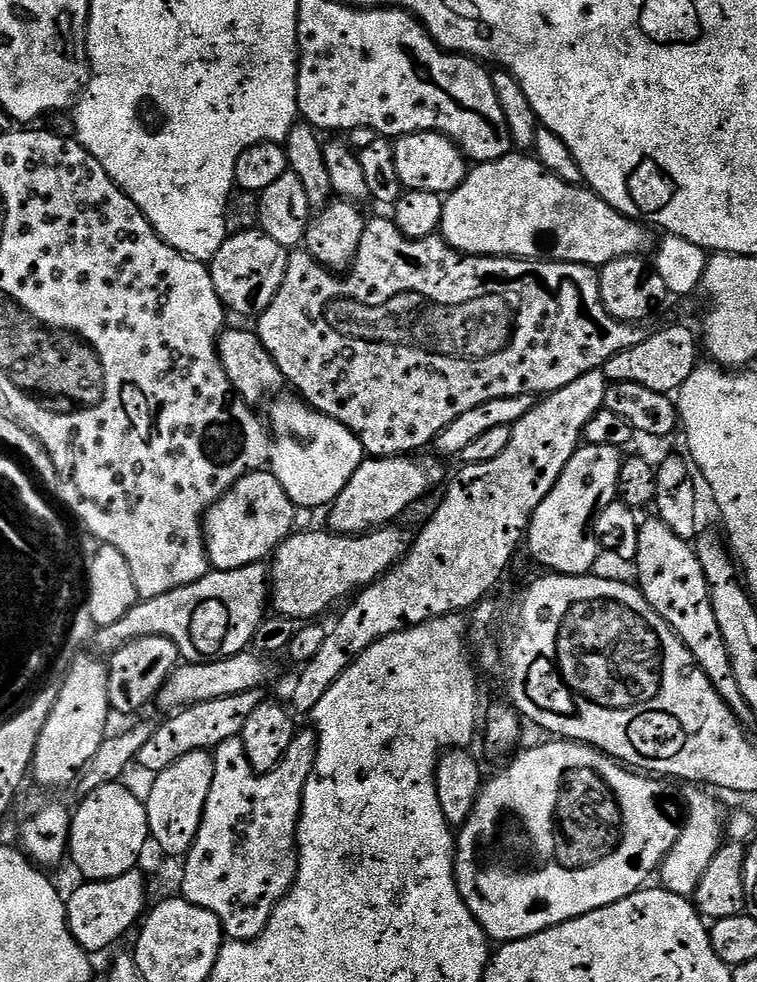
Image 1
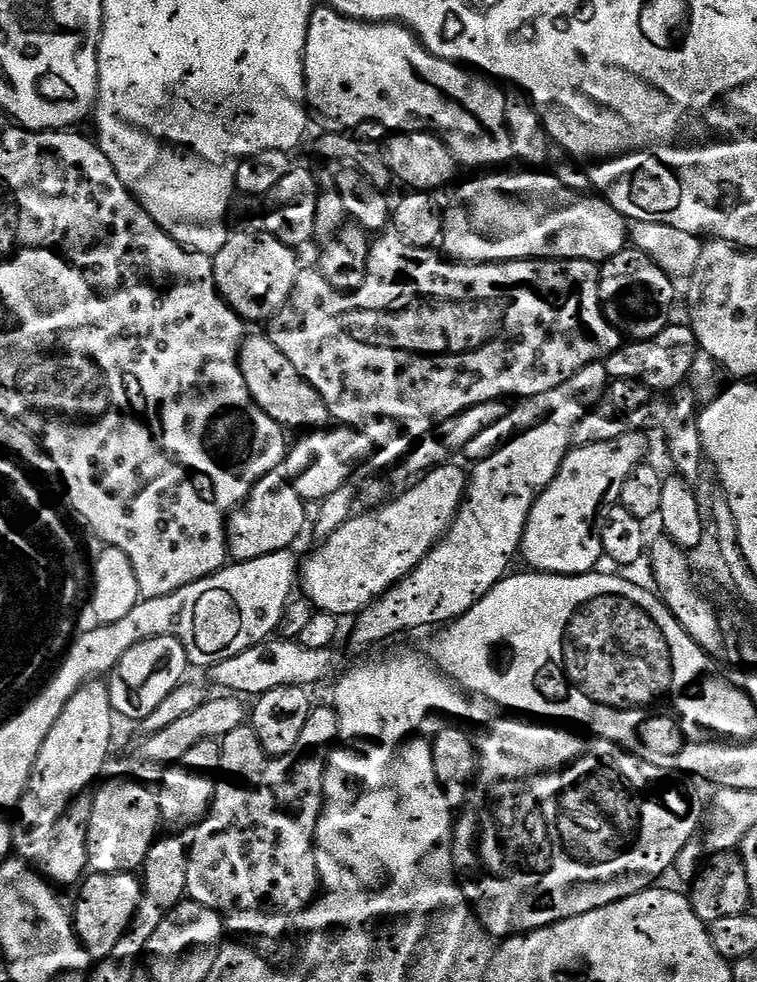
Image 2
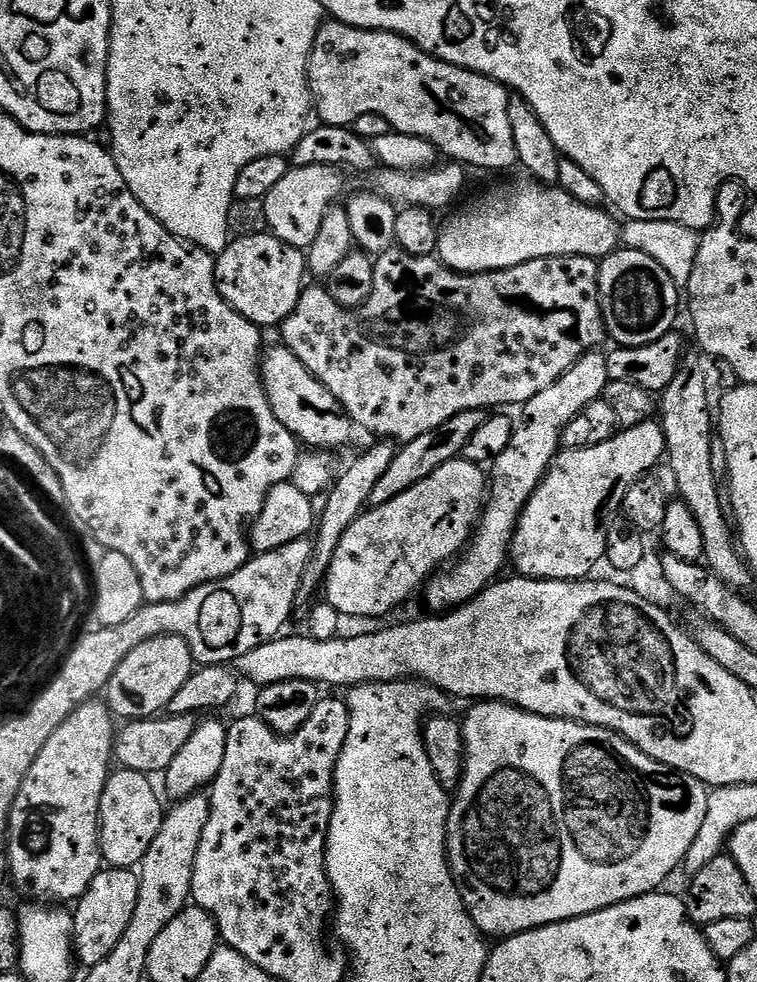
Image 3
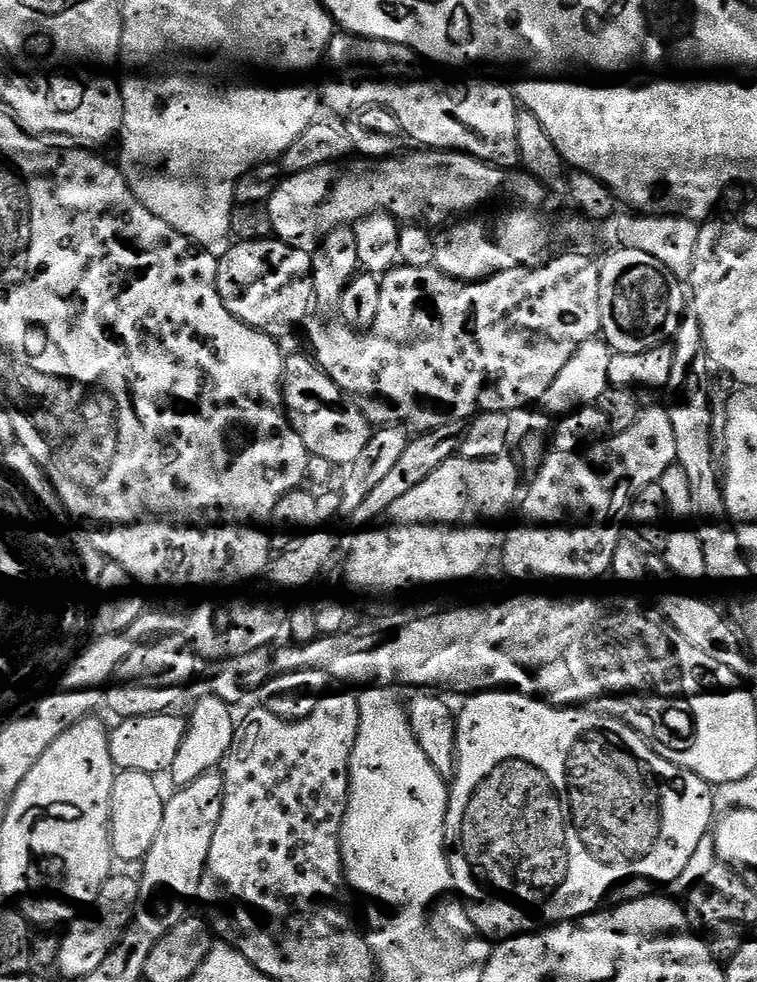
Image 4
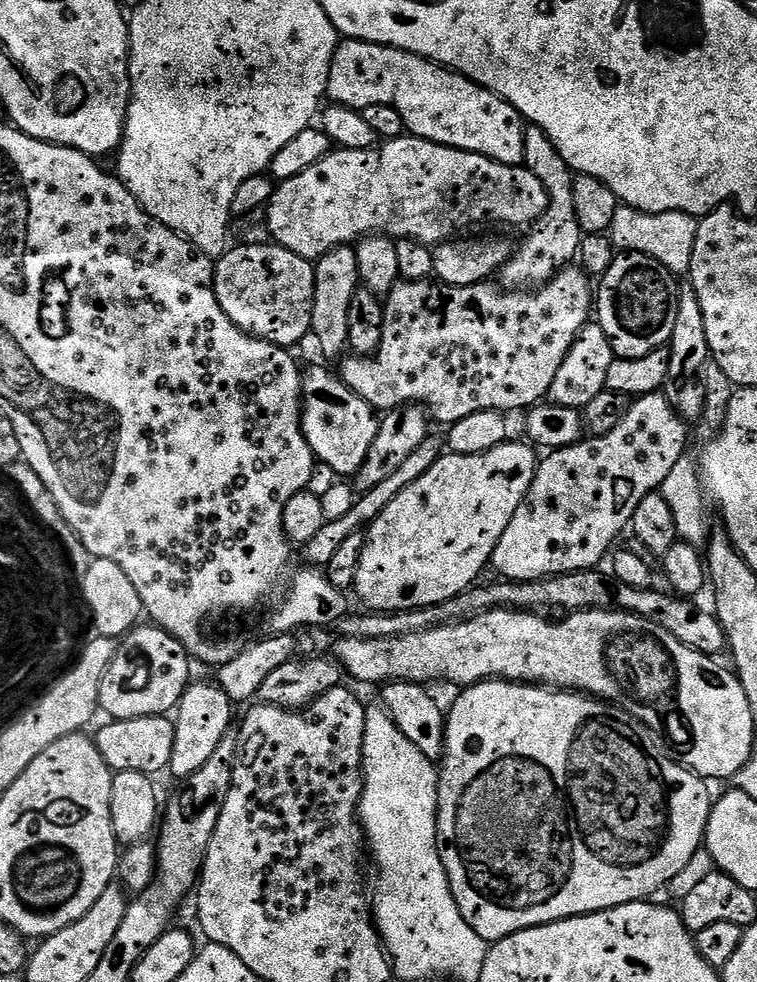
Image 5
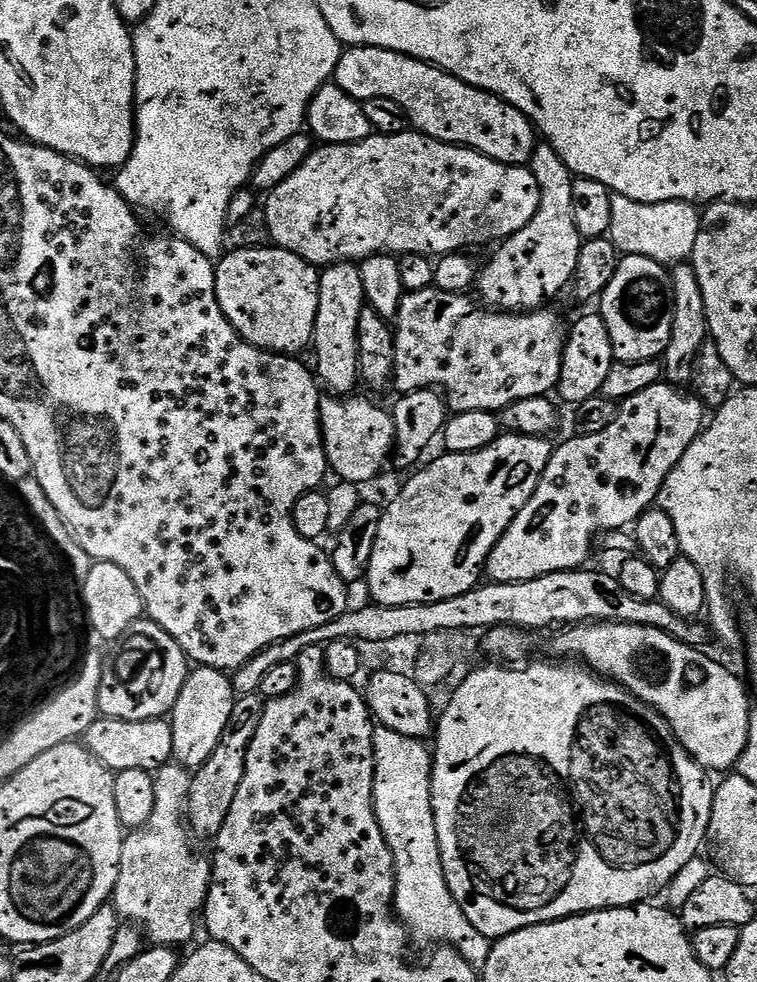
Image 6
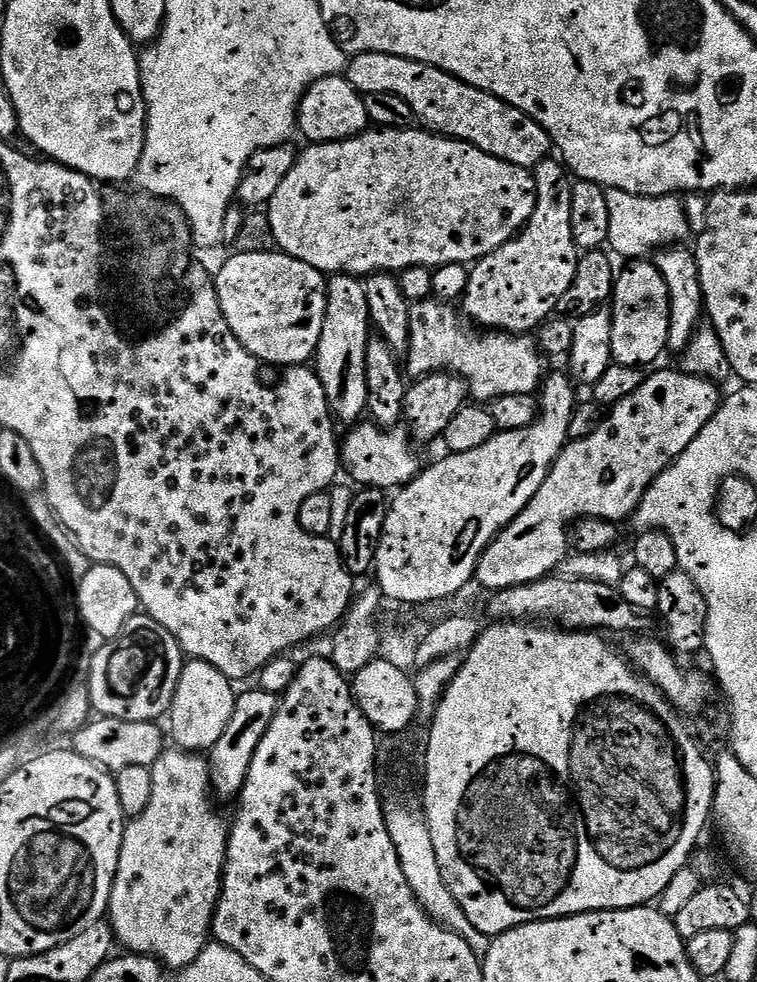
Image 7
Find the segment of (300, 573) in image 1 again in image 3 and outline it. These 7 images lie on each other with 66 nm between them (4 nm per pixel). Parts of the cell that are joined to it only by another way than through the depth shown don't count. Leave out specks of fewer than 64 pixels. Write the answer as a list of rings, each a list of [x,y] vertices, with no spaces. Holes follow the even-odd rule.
[[[457,458],[438,466],[430,478],[422,478],[418,486],[410,486],[398,498],[361,512],[342,534],[325,575],[322,593],[328,599],[327,607],[347,618],[384,616],[406,603],[469,547],[489,491],[485,469]]]

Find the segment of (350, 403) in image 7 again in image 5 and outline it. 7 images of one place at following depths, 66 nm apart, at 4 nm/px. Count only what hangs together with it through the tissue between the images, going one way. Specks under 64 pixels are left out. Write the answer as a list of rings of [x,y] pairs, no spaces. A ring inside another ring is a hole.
[[[341,246],[330,250],[315,261],[316,281],[314,282],[314,302],[312,303],[312,330],[320,348],[328,356],[340,358],[348,348],[348,331],[350,330],[350,302],[361,287],[358,274],[358,258],[355,247]]]

